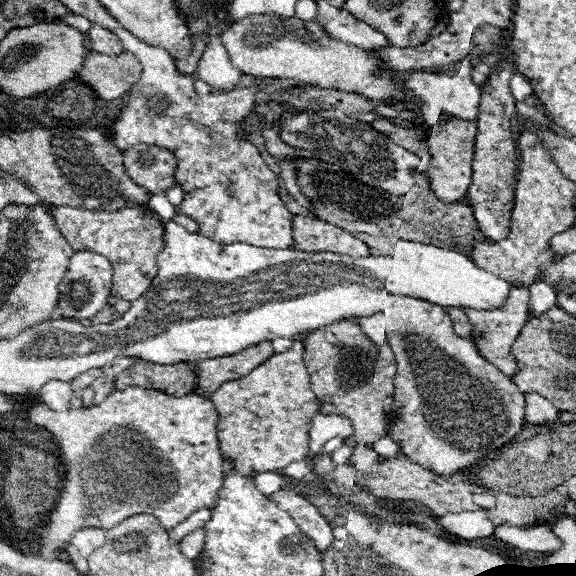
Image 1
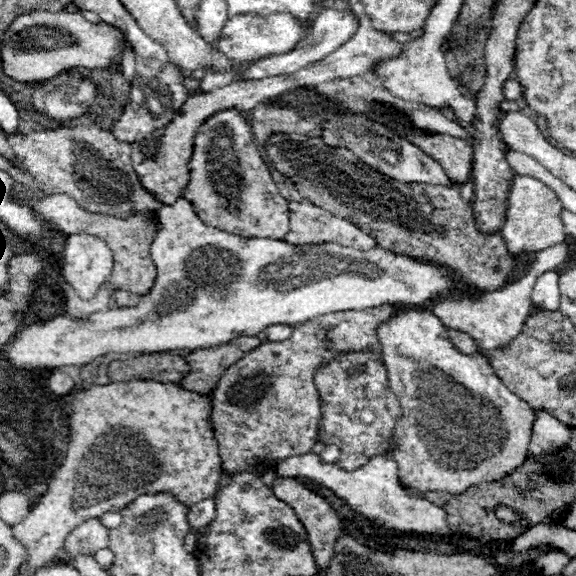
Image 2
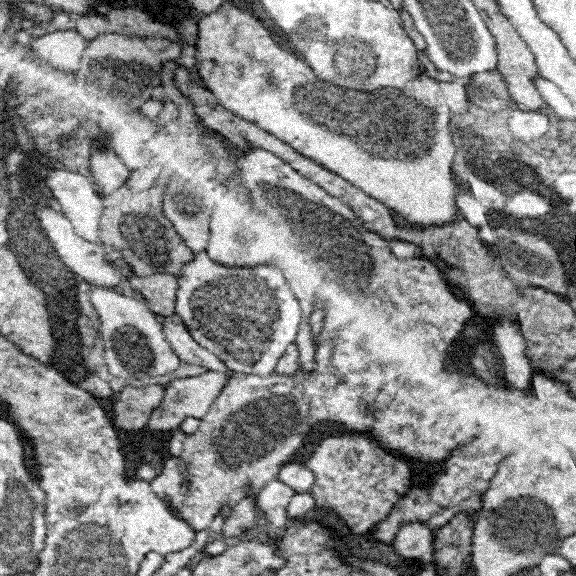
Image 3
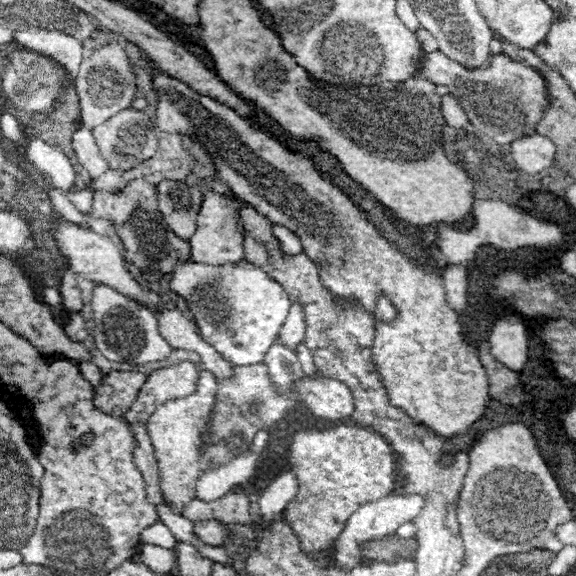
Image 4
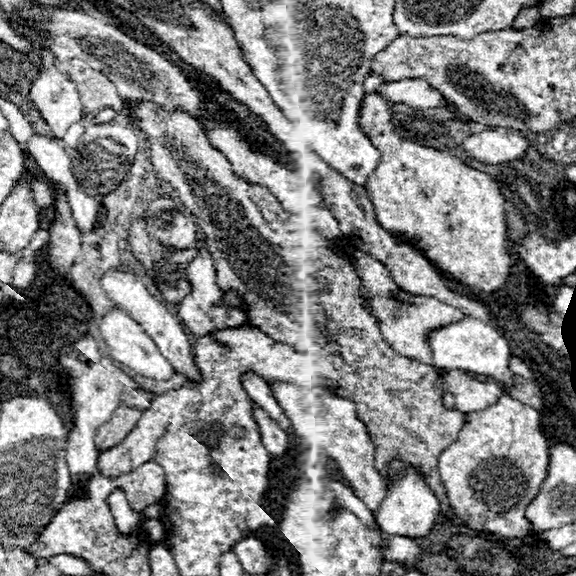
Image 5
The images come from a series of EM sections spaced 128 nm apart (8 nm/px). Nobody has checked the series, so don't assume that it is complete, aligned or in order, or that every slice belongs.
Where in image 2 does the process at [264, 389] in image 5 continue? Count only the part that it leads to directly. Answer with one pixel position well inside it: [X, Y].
[211, 287]

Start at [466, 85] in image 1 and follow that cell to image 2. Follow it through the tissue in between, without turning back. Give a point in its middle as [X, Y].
[419, 73]

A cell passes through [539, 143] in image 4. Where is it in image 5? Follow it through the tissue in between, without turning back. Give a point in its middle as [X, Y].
[493, 147]

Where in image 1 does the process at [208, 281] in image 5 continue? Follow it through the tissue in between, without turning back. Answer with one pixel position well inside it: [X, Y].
[232, 197]

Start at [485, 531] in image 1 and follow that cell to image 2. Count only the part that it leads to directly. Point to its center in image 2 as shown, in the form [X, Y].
[374, 491]

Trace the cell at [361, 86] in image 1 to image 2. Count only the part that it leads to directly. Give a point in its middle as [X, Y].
[248, 38]

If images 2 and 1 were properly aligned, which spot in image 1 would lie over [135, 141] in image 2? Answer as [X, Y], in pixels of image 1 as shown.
[133, 151]

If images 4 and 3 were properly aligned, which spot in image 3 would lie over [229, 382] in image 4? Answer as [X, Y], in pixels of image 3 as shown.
[242, 400]

